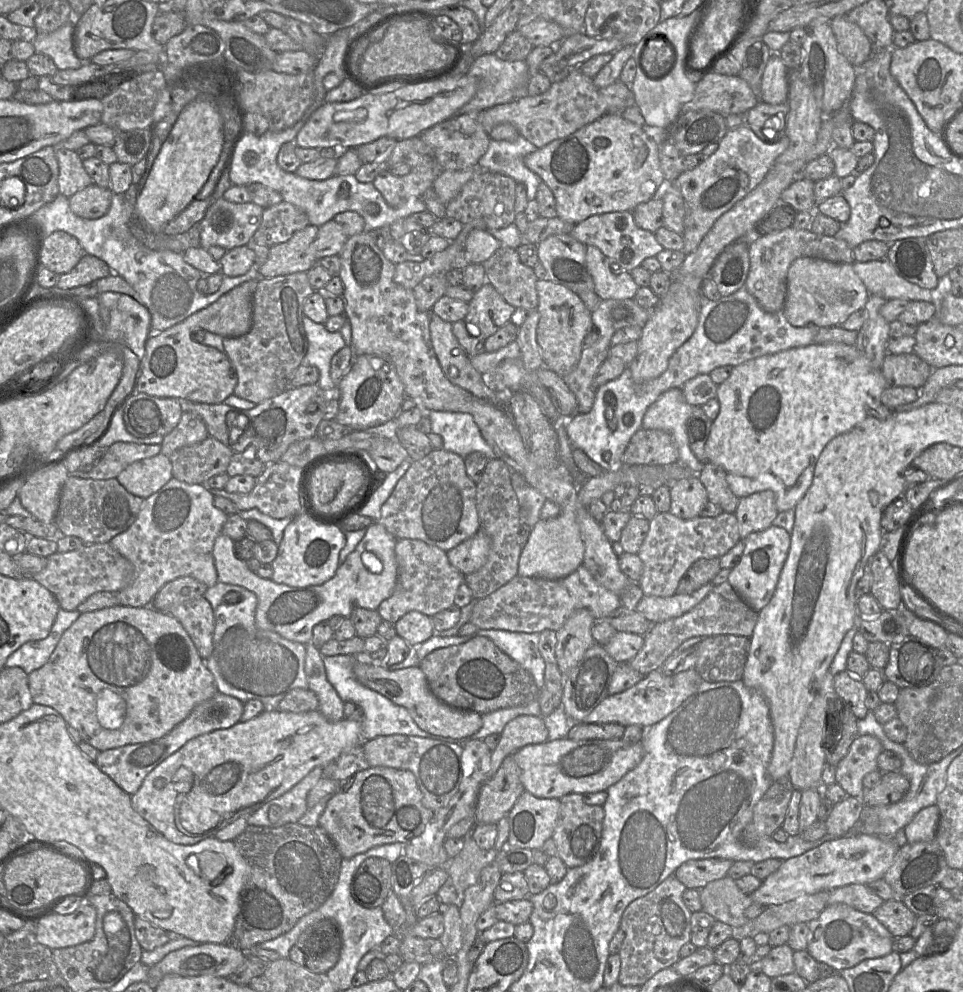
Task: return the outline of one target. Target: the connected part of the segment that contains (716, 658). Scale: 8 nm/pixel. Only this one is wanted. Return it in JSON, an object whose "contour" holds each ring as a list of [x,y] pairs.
{"contour":[[[737,635],[703,637],[697,647],[698,660],[695,669],[704,681],[742,680],[750,638]]]}

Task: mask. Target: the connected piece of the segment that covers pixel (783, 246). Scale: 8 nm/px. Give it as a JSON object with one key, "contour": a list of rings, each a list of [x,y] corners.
{"contour":[[[790,227],[775,234],[759,237],[749,245],[750,268],[744,287],[756,298],[765,312],[783,311],[789,267],[794,260],[802,257],[818,258],[834,263],[852,264],[855,261],[847,242],[835,236],[824,236]]]}

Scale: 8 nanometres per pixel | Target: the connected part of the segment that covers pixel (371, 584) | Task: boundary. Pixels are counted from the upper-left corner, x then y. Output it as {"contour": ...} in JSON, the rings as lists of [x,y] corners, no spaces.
{"contour":[[[374,522],[366,528],[362,540],[330,580],[304,588],[275,583],[250,571],[245,562],[236,557],[235,541],[224,533],[215,540],[213,558],[219,582],[245,587],[256,595],[255,622],[258,628],[306,645],[311,643],[313,627],[318,623],[328,621],[334,615],[349,617],[355,607],[377,610],[380,603],[392,595],[397,580],[396,542],[383,525]]]}

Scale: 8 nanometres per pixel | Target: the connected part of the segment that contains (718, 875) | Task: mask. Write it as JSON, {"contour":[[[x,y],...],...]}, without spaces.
{"contour":[[[721,858],[691,859],[681,864],[674,875],[687,888],[701,889],[709,882],[726,877],[733,862]]]}

